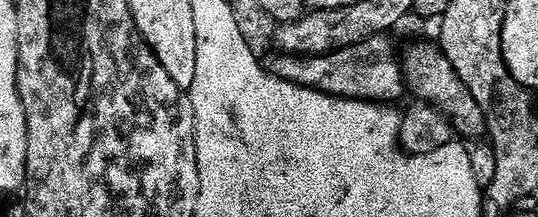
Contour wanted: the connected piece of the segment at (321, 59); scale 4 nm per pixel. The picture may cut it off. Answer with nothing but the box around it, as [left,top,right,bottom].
[269,34,405,106]

